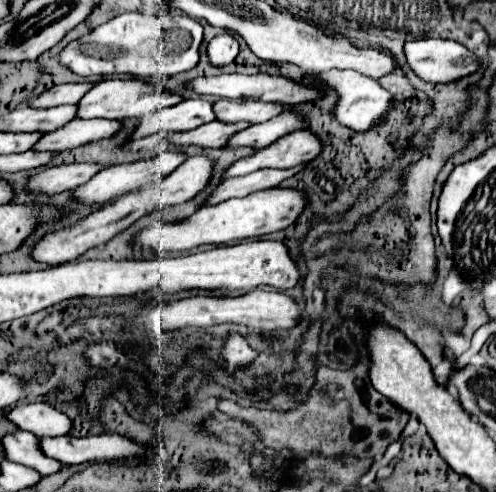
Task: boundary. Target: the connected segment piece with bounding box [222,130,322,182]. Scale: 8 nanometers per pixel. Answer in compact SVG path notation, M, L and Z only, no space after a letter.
M294 130L280 136L270 146L264 146L254 154L244 156L234 164L230 164L222 174L222 182L228 178L252 174L262 168L282 168L282 170L294 168L296 164L310 162L320 150L322 146L318 144L316 136L312 136L308 130L298 130L298 132Z

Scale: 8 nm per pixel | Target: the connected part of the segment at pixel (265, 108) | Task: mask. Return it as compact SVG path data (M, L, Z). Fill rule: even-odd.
M222 98L222 100L216 100L212 106L214 106L216 120L220 120L224 124L238 124L238 122L258 124L258 122L266 122L282 112L280 104L250 102L250 100L234 102L234 100Z

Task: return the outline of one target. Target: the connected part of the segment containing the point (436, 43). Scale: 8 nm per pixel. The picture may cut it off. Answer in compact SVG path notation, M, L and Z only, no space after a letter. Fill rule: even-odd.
M422 38L404 44L410 70L424 82L450 82L474 72L480 60L462 44L442 38Z

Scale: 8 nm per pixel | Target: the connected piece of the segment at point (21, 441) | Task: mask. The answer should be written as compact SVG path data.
M20 428L12 434L2 436L2 448L8 460L30 466L44 476L58 472L62 466L58 464L58 460L42 456L42 452L38 452L38 438L32 432L26 432Z

